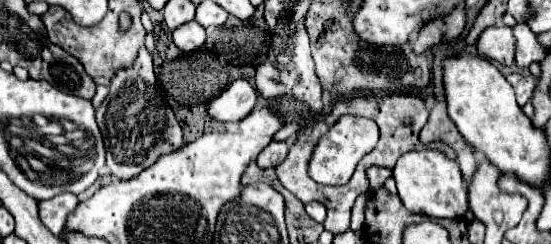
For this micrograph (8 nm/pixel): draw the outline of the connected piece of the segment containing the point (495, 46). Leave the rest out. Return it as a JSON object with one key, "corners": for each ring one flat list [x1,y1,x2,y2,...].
{"corners":[[492,25,484,29,478,39,478,53,490,61,512,65,514,51,516,51,516,39,512,35,512,29,506,25]]}

